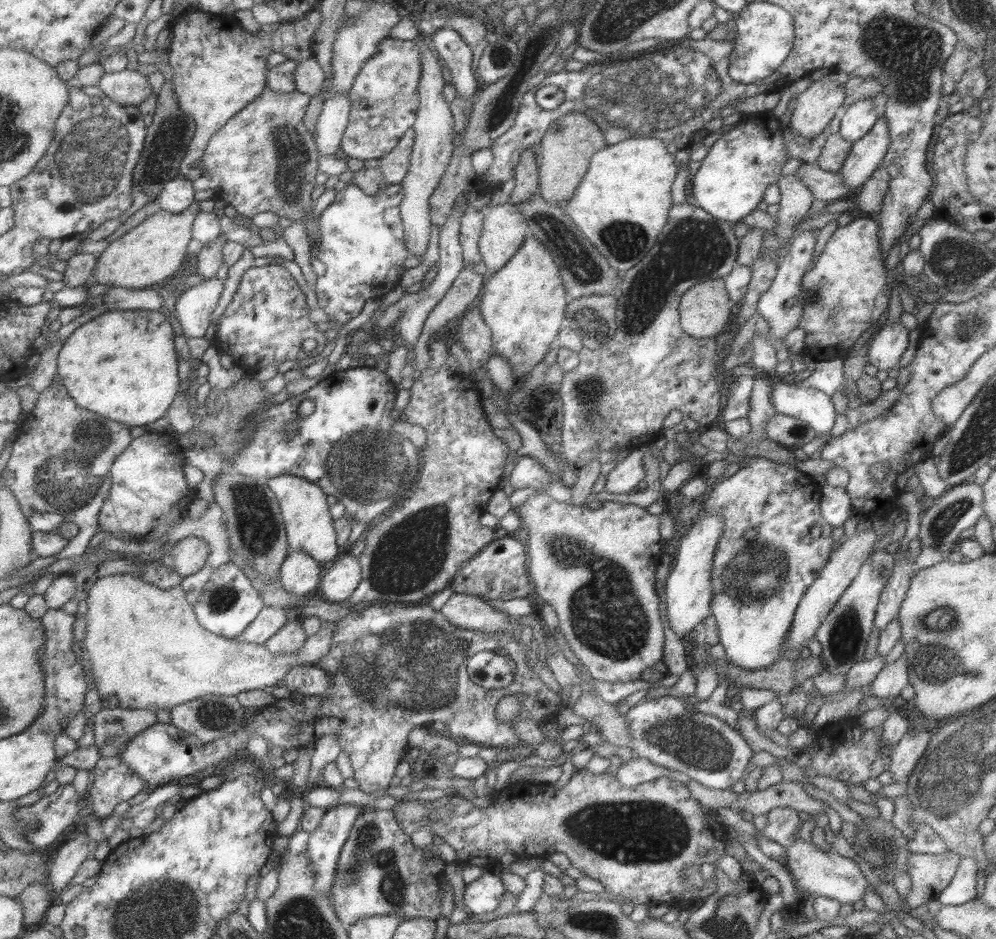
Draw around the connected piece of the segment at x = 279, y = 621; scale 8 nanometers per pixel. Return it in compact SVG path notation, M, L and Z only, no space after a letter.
M267 606L248 626L248 629L234 639L265 645L289 619L298 620L301 618L293 612L293 609Z

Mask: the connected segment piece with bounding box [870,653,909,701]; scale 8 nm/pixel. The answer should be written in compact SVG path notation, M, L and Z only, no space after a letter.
M904 653L892 664L886 664L881 668L881 672L870 682L870 692L875 698L893 698L897 701L897 696L908 684L907 662Z

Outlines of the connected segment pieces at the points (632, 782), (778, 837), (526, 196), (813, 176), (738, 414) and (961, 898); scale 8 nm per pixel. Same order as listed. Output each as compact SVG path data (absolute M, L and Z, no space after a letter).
M633 756L632 759L629 759L627 762L623 761L622 764L616 768L613 775L619 784L627 788L637 786L637 784L659 777L669 777L683 784L690 779L682 772L657 766L650 760L637 756Z
M775 807L766 812L767 823L761 833L765 838L789 848L798 838L798 827L801 823L798 811L787 807Z
M526 148L520 156L513 180L515 186L509 194L507 202L517 205L518 202L527 202L538 190L538 166L537 154L534 154L530 148Z
M801 163L795 174L809 188L815 200L835 201L844 199L849 190L839 173L823 170L816 163Z
M739 375L733 386L729 388L725 406L721 410L723 421L733 421L737 418L746 418L749 411L749 395L754 378L749 375Z
M962 858L949 885L938 895L941 905L959 906L973 900L977 887L977 860Z

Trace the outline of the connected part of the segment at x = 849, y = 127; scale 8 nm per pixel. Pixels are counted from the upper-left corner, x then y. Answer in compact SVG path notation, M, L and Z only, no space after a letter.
M873 97L860 98L841 110L838 133L844 139L855 142L869 132L878 119L877 113L873 107Z

